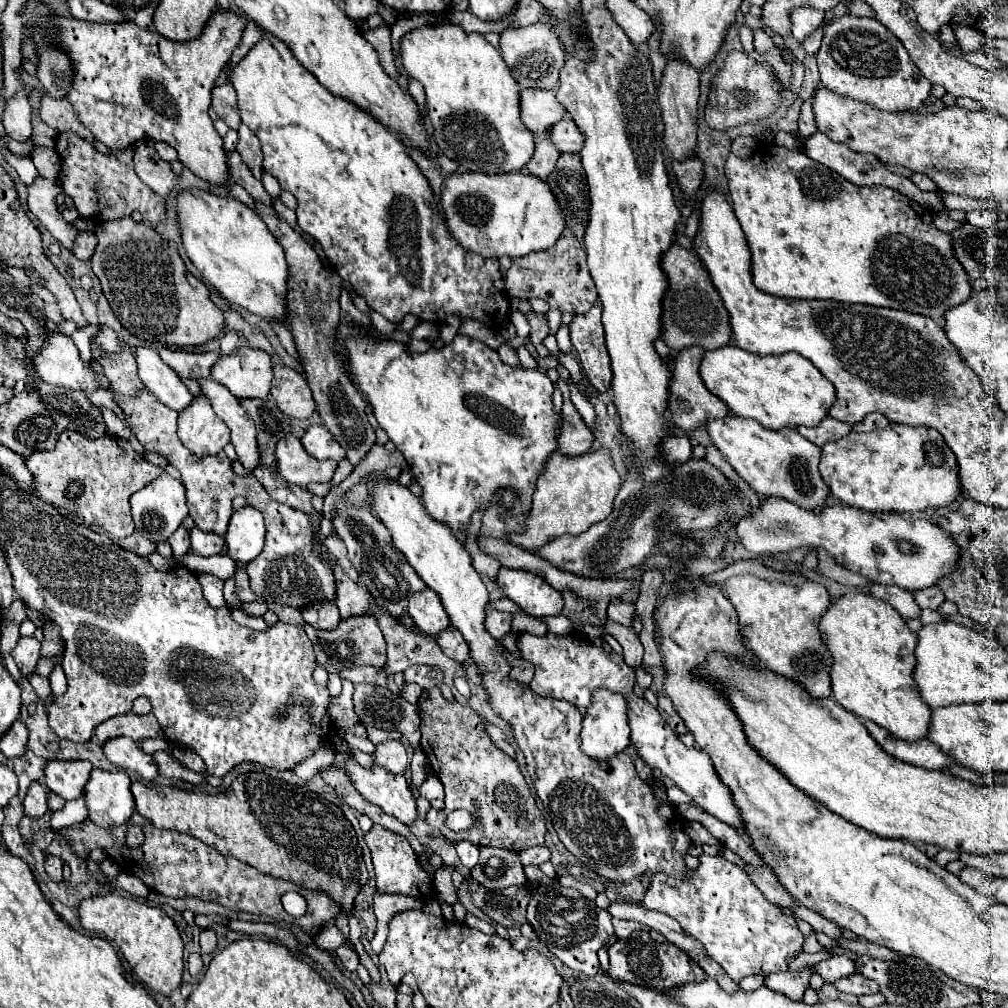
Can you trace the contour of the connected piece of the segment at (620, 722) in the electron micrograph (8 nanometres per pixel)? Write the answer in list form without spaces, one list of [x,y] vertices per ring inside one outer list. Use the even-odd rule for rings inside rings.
[[[598,689],[594,691],[592,703],[586,709],[586,715],[582,719],[582,751],[594,759],[608,759],[614,753],[624,751],[624,747],[630,743],[630,725],[628,725],[628,699],[622,693],[614,693],[610,689]]]

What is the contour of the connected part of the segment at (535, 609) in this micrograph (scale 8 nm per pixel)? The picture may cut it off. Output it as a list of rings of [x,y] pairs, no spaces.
[[[500,567],[496,583],[502,595],[518,603],[522,611],[532,617],[560,615],[564,607],[562,593],[554,591],[554,587],[550,587],[542,577],[532,575],[530,571]]]

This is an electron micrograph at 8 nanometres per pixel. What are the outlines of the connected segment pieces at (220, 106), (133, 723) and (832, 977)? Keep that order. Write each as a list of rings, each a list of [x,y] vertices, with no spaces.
[[[230,83],[216,85],[212,89],[212,109],[230,129],[238,129],[240,113],[236,107],[236,91]]]
[[[126,713],[120,717],[112,717],[110,721],[104,721],[96,727],[96,741],[104,745],[108,739],[114,737],[130,737],[134,741],[142,741],[148,737],[158,737],[162,733],[160,723],[154,719],[154,715],[134,715]]]
[[[834,955],[832,959],[818,963],[816,971],[826,983],[836,983],[838,979],[856,973],[856,965],[848,955]]]

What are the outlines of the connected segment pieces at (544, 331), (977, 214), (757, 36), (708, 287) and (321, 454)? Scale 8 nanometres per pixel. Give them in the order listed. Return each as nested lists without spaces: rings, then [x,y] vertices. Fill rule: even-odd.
[[[528,313],[526,317],[528,317],[528,323],[530,323],[530,327],[532,327],[532,329],[530,329],[530,341],[532,341],[532,345],[536,347],[536,351],[538,351],[540,357],[548,357],[550,351],[542,345],[542,341],[544,341],[544,339],[548,337],[548,333],[550,333],[546,315],[544,315],[544,313]]]
[[[988,209],[988,211],[968,211],[966,221],[974,227],[990,227],[994,221],[998,219],[998,211],[996,209]]]
[[[756,29],[753,30],[754,35],[754,50],[758,53],[772,53],[774,44],[771,37],[764,31]]]
[[[672,245],[668,253],[662,257],[662,269],[670,281],[670,287],[662,303],[664,305],[664,313],[662,313],[664,343],[676,353],[692,345],[700,345],[706,351],[714,351],[718,347],[728,345],[732,341],[730,315],[726,315],[726,307],[722,307],[718,289],[712,287],[710,275],[706,267],[702,267],[702,259],[698,259],[692,251],[680,245]]]
[[[312,425],[302,435],[304,449],[314,455],[316,459],[340,459],[344,457],[344,449],[338,445],[334,435],[324,425]]]

